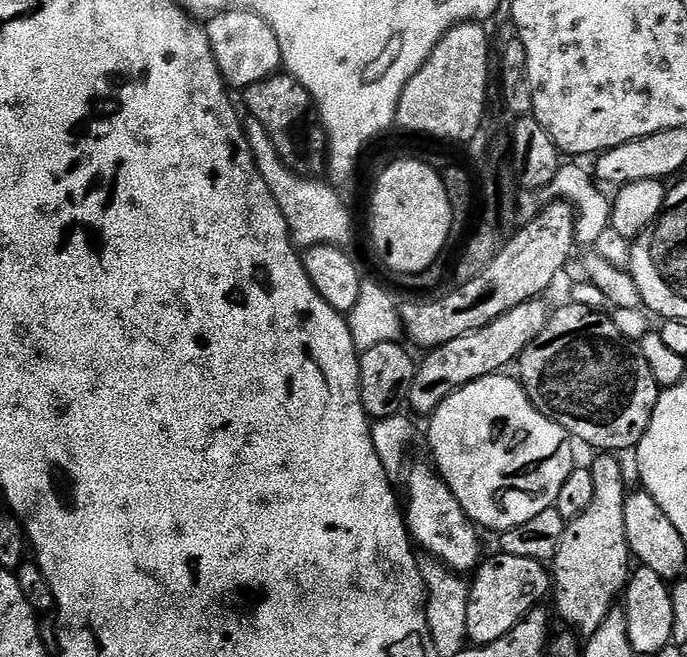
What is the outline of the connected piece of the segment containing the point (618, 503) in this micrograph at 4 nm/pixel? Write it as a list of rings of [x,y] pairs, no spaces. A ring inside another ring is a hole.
[[[612,454],[597,455],[597,460],[590,464],[594,478],[594,496],[590,498],[590,506],[582,510],[573,520],[567,521],[562,534],[562,542],[558,542],[558,554],[550,561],[550,596],[556,599],[555,615],[565,620],[576,632],[591,634],[600,628],[602,622],[614,611],[615,602],[628,587],[630,553],[626,538],[626,498],[629,489],[624,489],[624,468],[617,457]]]

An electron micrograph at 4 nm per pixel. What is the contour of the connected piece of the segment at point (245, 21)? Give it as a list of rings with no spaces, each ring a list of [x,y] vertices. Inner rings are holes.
[[[220,10],[208,22],[206,31],[210,50],[214,54],[218,70],[229,89],[249,88],[254,86],[254,82],[262,82],[281,71],[282,50],[278,46],[278,38],[272,27],[256,12],[251,10]]]

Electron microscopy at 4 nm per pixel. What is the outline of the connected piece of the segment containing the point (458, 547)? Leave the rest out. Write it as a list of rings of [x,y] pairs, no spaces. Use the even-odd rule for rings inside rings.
[[[416,464],[406,472],[408,481],[404,484],[404,492],[408,495],[402,504],[405,520],[408,521],[408,534],[412,537],[417,549],[425,548],[427,555],[440,561],[454,573],[468,574],[481,563],[480,536],[477,525],[464,513],[458,498],[440,479],[435,467]]]

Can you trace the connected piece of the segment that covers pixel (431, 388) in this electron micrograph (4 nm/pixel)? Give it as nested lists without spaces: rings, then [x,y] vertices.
[[[540,298],[527,300],[522,306],[514,306],[514,310],[482,326],[482,330],[474,330],[462,338],[454,338],[454,342],[446,342],[431,349],[425,355],[428,357],[419,361],[414,382],[408,391],[407,407],[421,412],[424,418],[431,417],[436,407],[452,392],[457,392],[462,386],[480,380],[483,376],[503,373],[507,364],[515,365],[529,342],[542,332],[542,326],[546,326],[550,308],[544,302]]]

